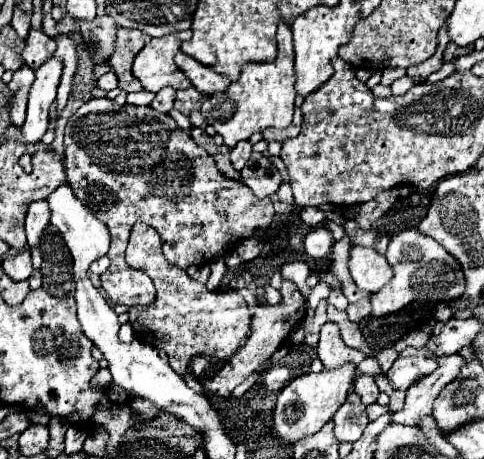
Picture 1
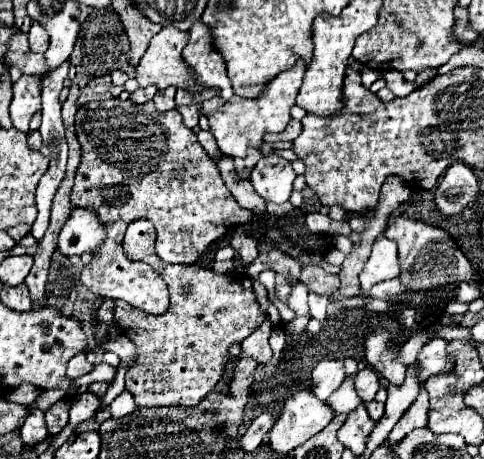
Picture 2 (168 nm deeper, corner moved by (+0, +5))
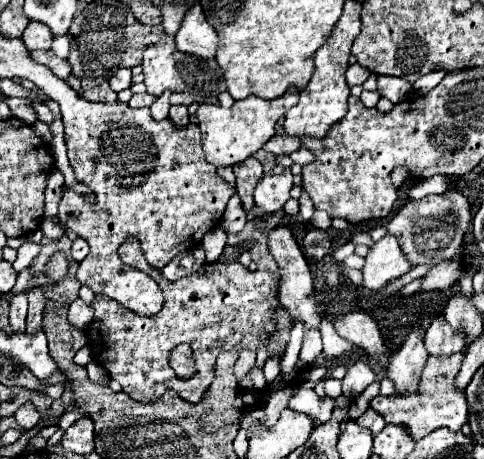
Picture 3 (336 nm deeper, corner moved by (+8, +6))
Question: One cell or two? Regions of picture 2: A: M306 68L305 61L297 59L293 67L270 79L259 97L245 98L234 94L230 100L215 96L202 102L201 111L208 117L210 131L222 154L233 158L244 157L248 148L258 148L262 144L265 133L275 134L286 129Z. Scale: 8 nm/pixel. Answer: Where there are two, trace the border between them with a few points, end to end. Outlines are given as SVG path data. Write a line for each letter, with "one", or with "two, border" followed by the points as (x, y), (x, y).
A: one

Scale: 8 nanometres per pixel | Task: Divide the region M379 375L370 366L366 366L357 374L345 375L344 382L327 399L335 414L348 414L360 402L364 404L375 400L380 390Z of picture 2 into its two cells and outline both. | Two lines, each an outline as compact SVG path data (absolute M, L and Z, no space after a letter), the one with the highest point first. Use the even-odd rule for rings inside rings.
M366 366L355 374L356 392L364 404L375 400L380 387L379 375L370 366Z
M355 374L345 375L344 382L327 399L335 414L348 414L361 402L355 388Z

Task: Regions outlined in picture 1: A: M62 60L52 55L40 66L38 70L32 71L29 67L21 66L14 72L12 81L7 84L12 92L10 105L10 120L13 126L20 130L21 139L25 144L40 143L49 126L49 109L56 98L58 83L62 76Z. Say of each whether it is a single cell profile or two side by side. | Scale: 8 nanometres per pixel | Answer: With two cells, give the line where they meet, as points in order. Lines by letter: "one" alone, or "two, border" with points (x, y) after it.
A: two, border (35, 71), (28, 92), (24, 121), (20, 129)

